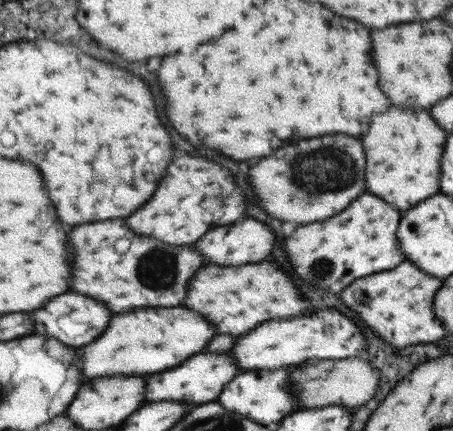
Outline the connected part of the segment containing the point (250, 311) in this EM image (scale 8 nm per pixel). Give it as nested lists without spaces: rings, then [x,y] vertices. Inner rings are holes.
[[[255,263],[239,267],[205,265],[195,273],[195,281],[187,283],[187,299],[183,306],[203,313],[207,321],[213,321],[216,335],[241,336],[269,319],[299,317],[311,312],[303,293],[297,291],[295,277],[277,263]]]

